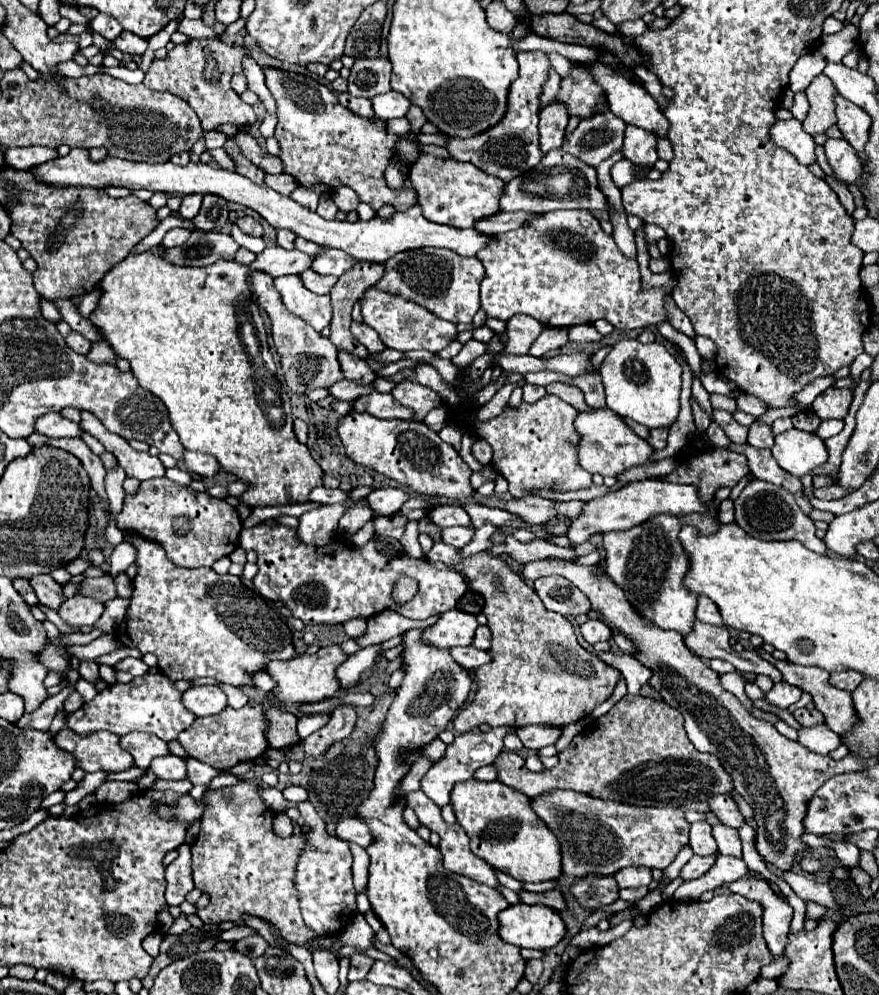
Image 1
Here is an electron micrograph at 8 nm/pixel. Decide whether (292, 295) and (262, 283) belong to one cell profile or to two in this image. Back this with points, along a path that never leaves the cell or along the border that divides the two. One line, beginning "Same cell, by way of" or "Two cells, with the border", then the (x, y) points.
Two cells, with the border (274, 278), (275, 288), (281, 295), (287, 310), (302, 318), (320, 333)

